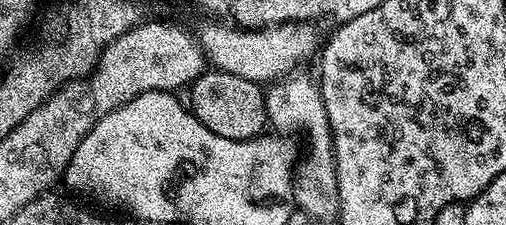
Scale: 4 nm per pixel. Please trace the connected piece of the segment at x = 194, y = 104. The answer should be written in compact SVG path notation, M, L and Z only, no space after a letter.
M205 70L190 85L190 92L190 111L204 126L213 130L213 134L221 134L221 138L229 138L232 142L253 140L268 127L267 97L264 89L249 78L218 70Z

